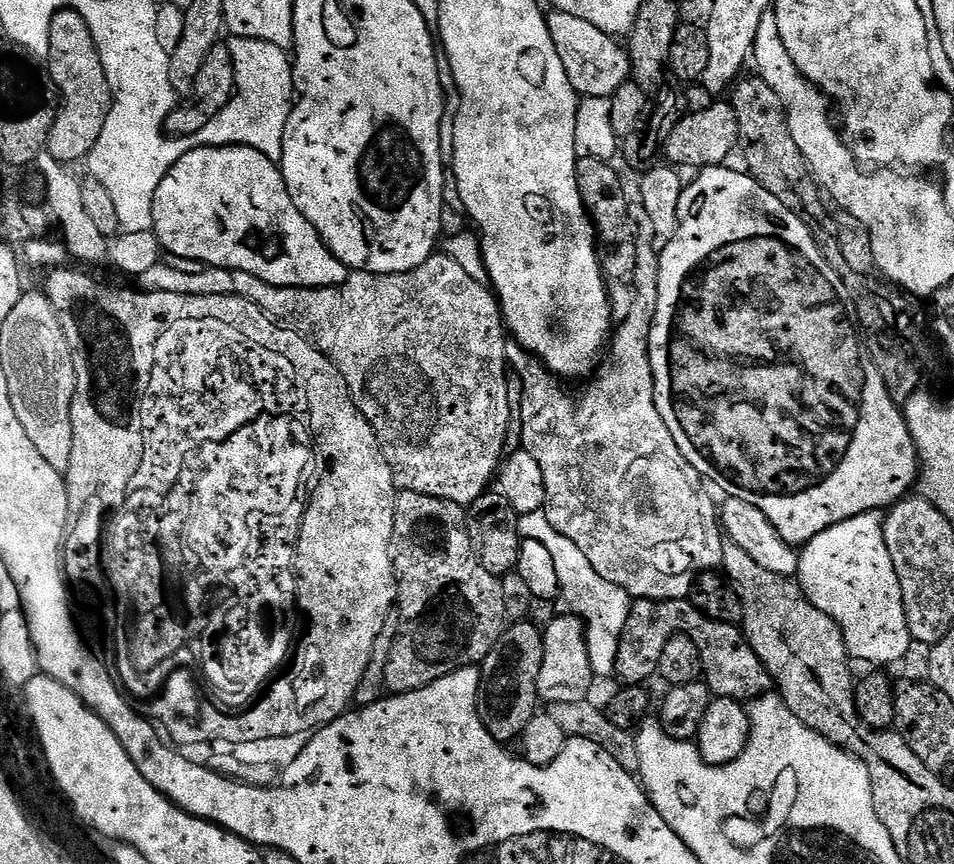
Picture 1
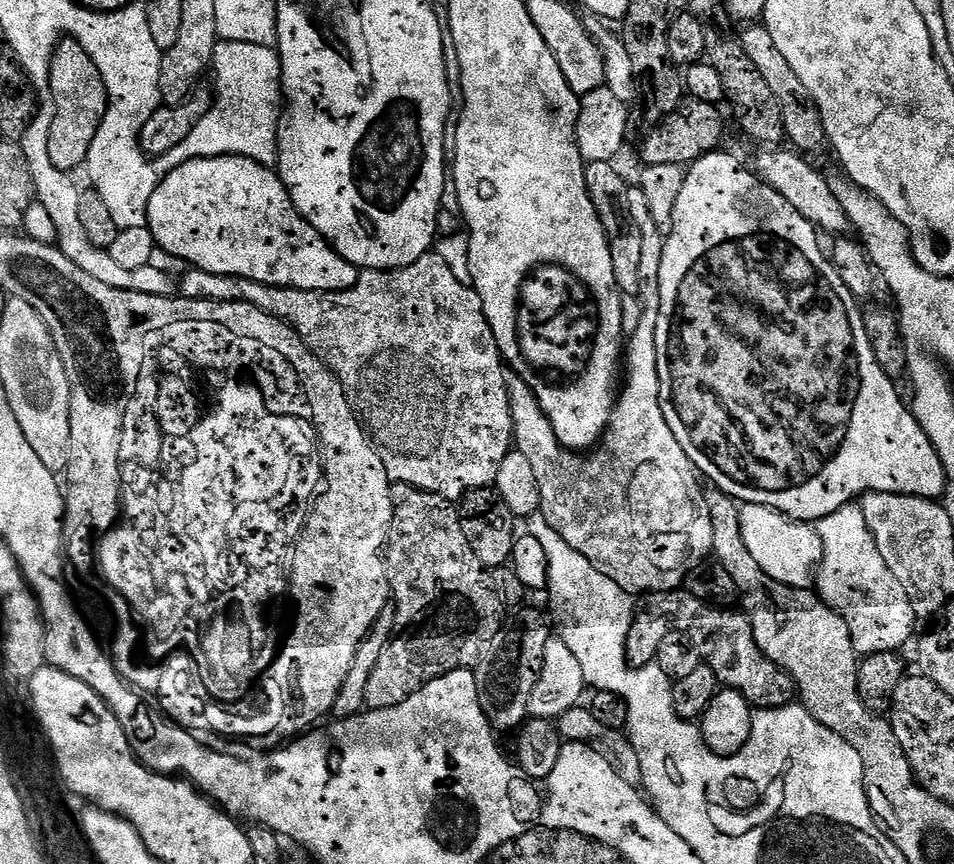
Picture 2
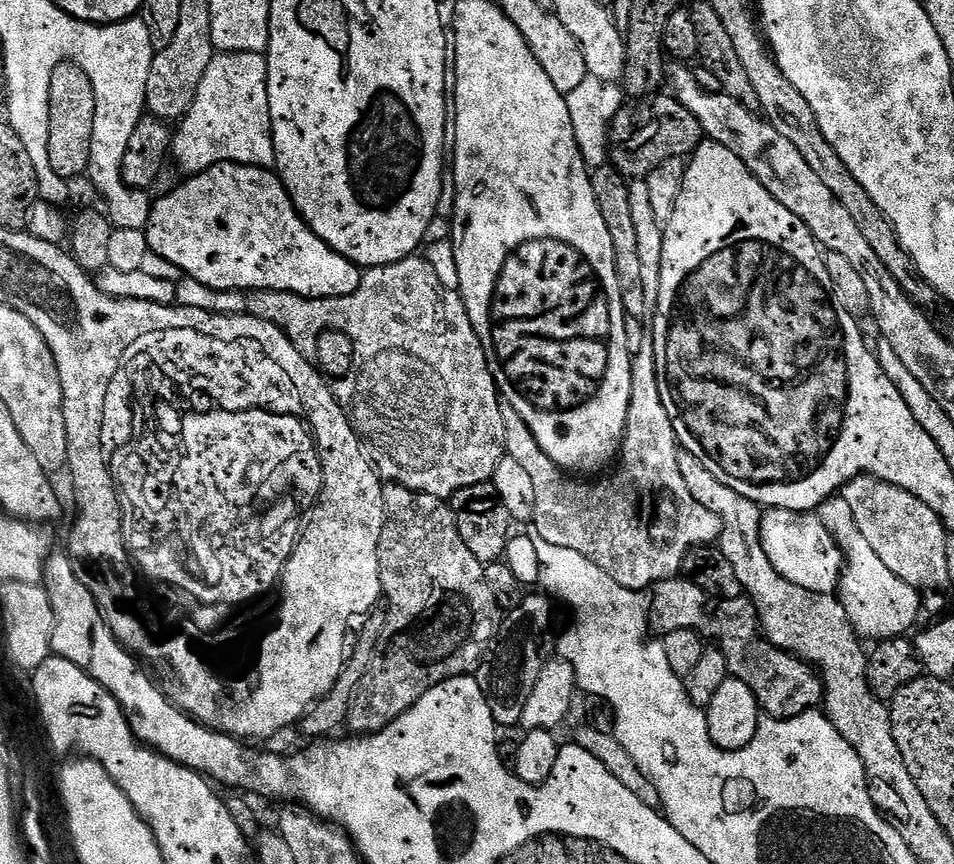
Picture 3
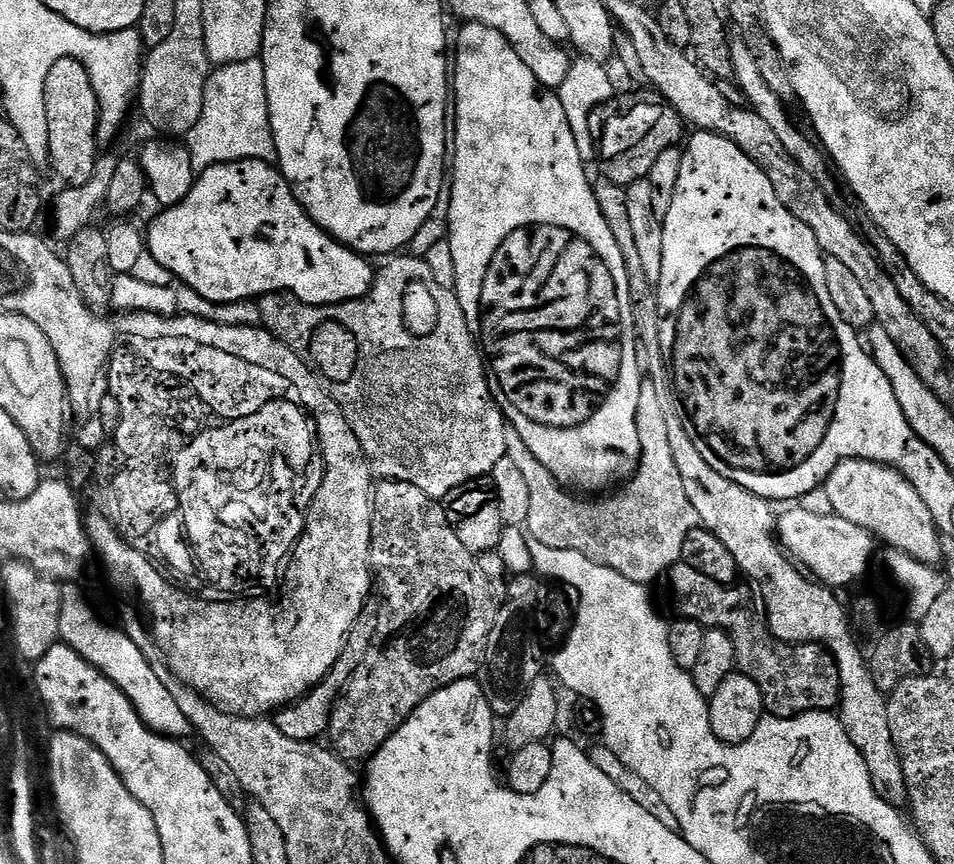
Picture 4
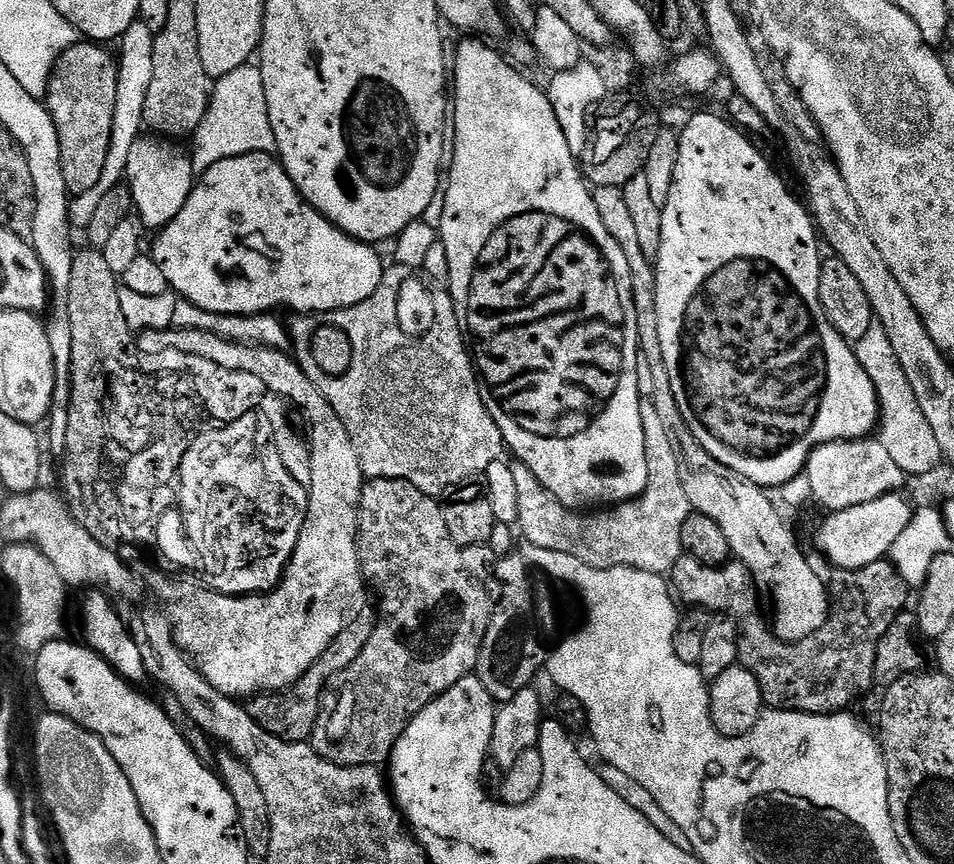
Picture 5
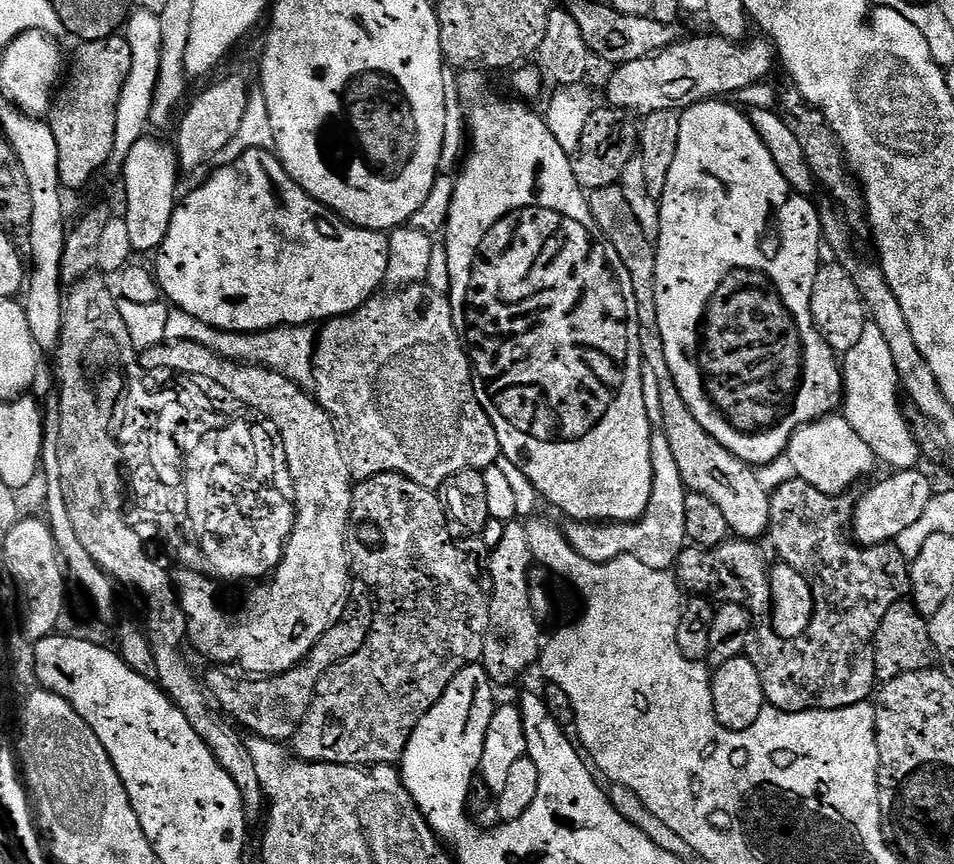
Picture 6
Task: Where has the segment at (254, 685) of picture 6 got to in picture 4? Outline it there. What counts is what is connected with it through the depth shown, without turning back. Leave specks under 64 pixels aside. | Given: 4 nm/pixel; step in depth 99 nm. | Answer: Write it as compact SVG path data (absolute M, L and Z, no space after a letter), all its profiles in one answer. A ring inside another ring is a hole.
M369 598L364 604L362 614L348 632L348 638L344 641L342 654L338 654L338 662L334 662L334 666L326 674L326 678L322 678L322 682L318 682L313 686L295 704L287 704L285 708L281 708L275 713L275 726L278 730L282 730L282 734L286 734L286 738L294 738L294 742L306 742L307 740L316 742L327 733L330 726L330 718L334 714L336 703L340 700L342 693L344 693L344 687L350 682L354 670L358 670L362 658L366 658L366 650L372 645L380 610L381 605L375 599Z

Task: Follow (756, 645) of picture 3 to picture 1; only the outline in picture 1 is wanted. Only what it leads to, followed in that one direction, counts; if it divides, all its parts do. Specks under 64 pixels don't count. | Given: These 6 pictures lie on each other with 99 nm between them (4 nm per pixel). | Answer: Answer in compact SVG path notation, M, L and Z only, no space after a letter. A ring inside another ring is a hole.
M688 598L682 600L636 600L633 603L632 612L626 618L626 626L620 635L620 645L616 655L615 679L620 679L619 683L624 686L647 685L649 683L647 680L659 673L662 650L666 650L666 642L670 642L670 638L675 636L689 636L691 640L696 641L700 645L709 665L724 664L724 689L722 689L722 695L726 698L751 702L757 700L759 696L769 695L773 691L772 676L766 670L762 658L758 658L758 654L754 654L748 637L744 635L743 631L735 624L722 624L715 628L712 619L706 614L702 614L702 610L698 610L691 599Z

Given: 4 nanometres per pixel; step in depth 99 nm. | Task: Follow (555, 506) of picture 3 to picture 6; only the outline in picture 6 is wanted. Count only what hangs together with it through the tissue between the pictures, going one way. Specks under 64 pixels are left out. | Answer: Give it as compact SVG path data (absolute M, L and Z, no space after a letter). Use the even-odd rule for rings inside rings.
M656 430L652 434L650 446L652 459L652 493L646 510L637 520L627 522L572 522L563 529L564 537L570 542L572 549L586 562L605 564L619 556L638 558L645 566L654 570L669 571L675 565L680 552L686 546L686 498L688 489L682 482L682 474L678 470L678 462L674 458L674 450L670 450L670 442L663 431Z

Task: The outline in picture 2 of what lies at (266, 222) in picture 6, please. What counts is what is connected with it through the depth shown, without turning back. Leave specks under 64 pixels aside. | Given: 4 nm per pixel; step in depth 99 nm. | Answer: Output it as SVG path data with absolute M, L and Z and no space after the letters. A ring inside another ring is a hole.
M212 156L201 160L191 160L185 164L179 164L176 168L169 168L159 177L159 184L150 198L148 210L147 228L152 231L156 239L156 246L164 251L169 251L177 258L184 258L192 268L201 268L210 274L222 274L223 276L236 276L239 280L253 280L259 284L272 284L275 288L297 288L298 290L310 290L311 292L341 292L350 290L358 282L361 269L350 261L342 259L336 249L325 240L324 235L310 222L301 218L300 212L294 206L286 186L280 180L279 175L273 169L262 166L245 156Z

